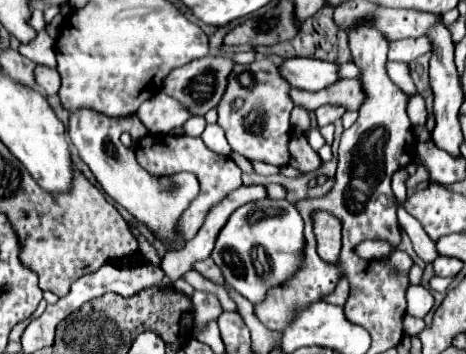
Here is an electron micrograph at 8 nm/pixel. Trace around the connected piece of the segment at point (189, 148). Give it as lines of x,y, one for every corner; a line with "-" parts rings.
146,134
142,140
138,140
138,148
136,148
136,158
138,162
154,176
170,176
176,172
192,172
196,174
198,182
200,182
200,194
196,200
192,200
190,208
184,212
182,220
180,220
180,232
184,236
188,236
190,240
194,238
194,234
198,232
202,218
206,218
210,206
214,206
216,202
220,202
226,194
234,192
238,186
242,186
242,170
234,164
232,158
222,156
212,152
200,136
176,136
176,134

